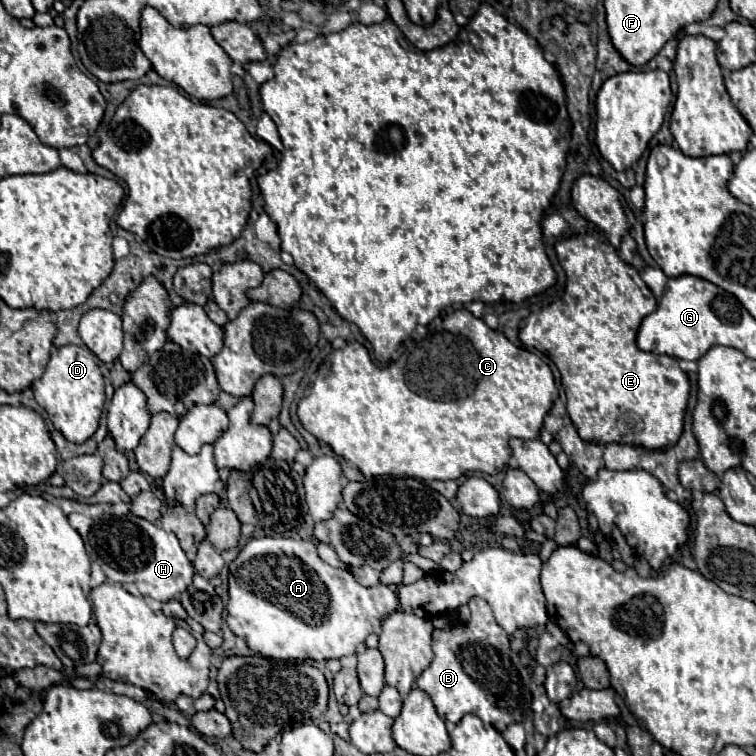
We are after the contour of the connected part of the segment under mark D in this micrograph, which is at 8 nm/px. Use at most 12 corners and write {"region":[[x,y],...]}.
{"region":[[87,347],[55,349],[31,389],[71,443],[97,431],[105,389]]}

